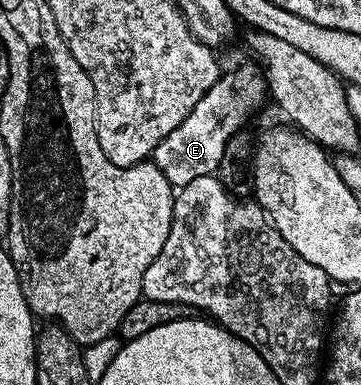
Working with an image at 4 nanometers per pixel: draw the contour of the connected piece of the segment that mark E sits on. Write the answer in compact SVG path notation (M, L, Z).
M255 63L252 64L240 64L233 72L225 71L221 74L214 86L210 86L206 94L202 94L198 106L194 106L194 110L186 114L182 126L170 130L170 134L166 134L162 142L158 142L151 159L158 170L166 174L173 189L184 188L194 182L194 178L213 175L222 160L226 142L229 142L235 132L245 127L248 115L266 100L265 75Z

